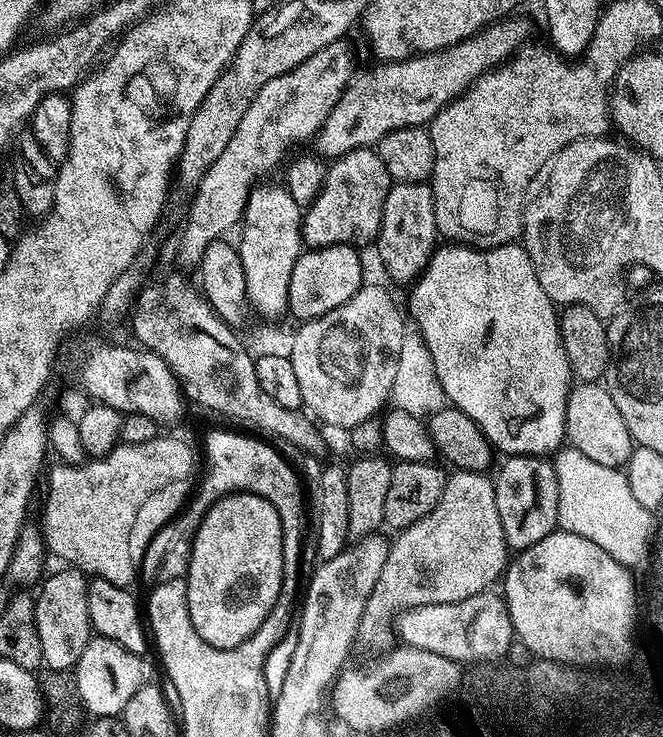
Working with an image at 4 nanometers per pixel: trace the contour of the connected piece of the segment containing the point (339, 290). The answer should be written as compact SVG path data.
M339 244L329 248L314 248L301 251L298 262L294 262L294 274L290 274L288 312L297 316L297 321L313 320L330 310L338 310L365 283L364 268L360 256L350 244Z

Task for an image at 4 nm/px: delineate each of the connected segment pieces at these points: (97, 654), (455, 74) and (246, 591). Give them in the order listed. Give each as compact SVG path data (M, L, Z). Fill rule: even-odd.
M89 640L86 650L82 650L82 658L78 658L74 669L76 689L85 713L96 718L119 717L126 702L130 702L130 698L134 698L134 694L138 694L138 690L146 683L144 659L143 655L118 646L118 642L113 640Z
M505 18L490 24L484 31L442 52L386 62L365 76L357 75L342 98L338 98L334 110L330 110L330 118L326 118L324 127L315 137L315 151L324 158L344 156L356 148L375 145L377 140L399 128L427 125L447 104L463 96L486 72L499 68L513 53L525 47L528 24L516 19Z
M234 492L209 508L190 541L186 573L190 622L198 638L215 648L232 648L258 630L282 590L283 549L280 514L270 500L253 492Z

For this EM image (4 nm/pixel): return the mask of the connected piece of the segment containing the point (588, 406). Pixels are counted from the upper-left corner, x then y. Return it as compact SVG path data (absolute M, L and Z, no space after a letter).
M580 382L569 391L564 434L571 447L586 454L590 462L598 462L598 466L623 469L632 457L632 435L626 430L626 422L622 422L622 414L618 414L618 406L614 406L614 400L603 383Z

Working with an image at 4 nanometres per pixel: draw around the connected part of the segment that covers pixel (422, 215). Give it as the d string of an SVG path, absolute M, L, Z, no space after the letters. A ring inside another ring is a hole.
M393 183L386 194L386 206L382 206L382 226L374 241L374 249L380 255L385 274L396 284L411 285L428 265L437 247L438 233L431 183Z

